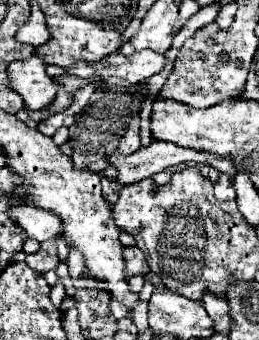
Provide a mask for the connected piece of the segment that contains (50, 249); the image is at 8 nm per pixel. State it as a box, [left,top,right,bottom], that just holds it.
[25,239,57,273]

